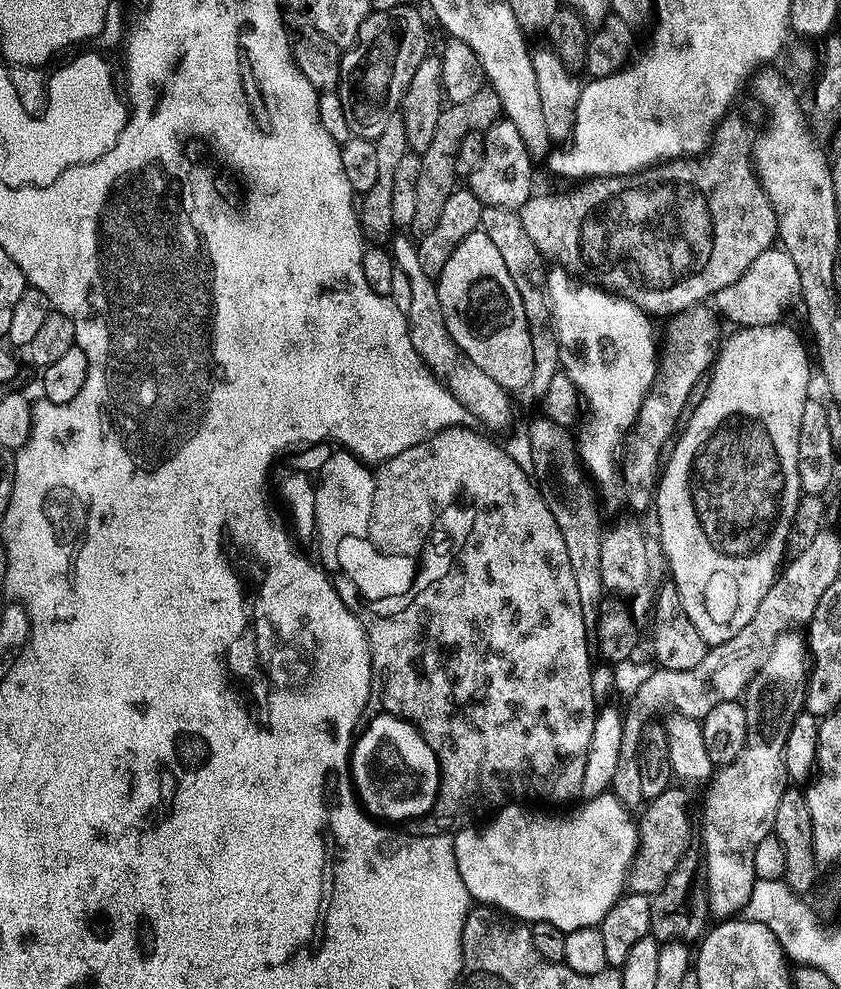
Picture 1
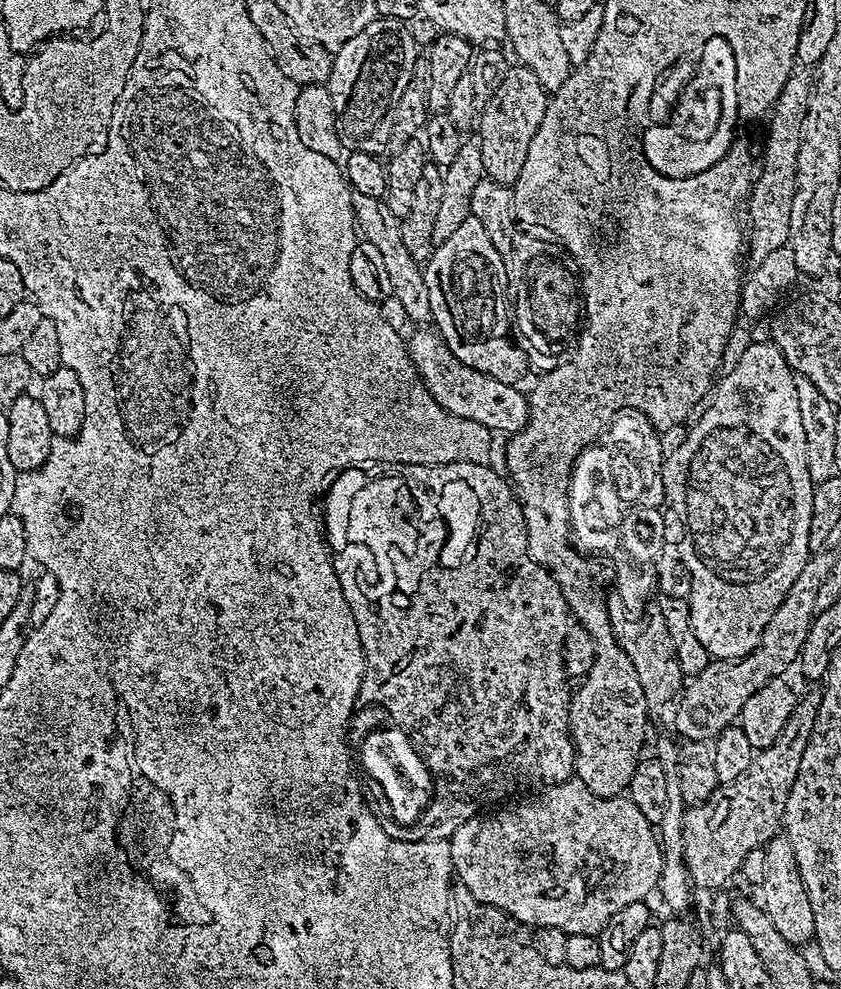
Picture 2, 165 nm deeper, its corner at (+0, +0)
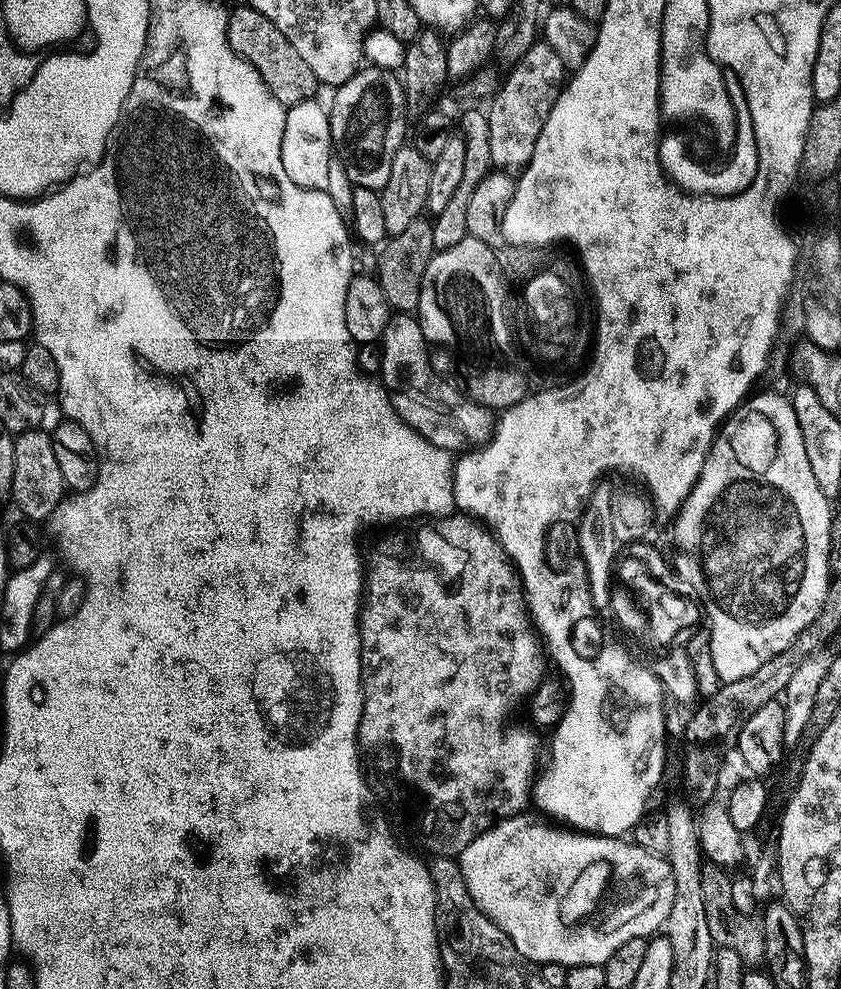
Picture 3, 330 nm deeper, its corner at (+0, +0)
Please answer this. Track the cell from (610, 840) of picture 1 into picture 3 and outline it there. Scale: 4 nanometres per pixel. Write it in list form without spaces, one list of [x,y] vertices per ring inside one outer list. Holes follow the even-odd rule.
[[[509,816],[507,820],[499,821],[487,828],[481,836],[474,838],[474,842],[470,842],[470,846],[466,846],[466,850],[462,850],[458,857],[458,863],[462,870],[462,878],[466,882],[466,890],[470,894],[470,898],[475,902],[476,908],[488,919],[493,920],[502,931],[510,938],[510,942],[514,942],[514,946],[518,950],[518,954],[522,954],[533,965],[543,966],[548,964],[562,964],[565,966],[571,966],[573,964],[585,963],[586,956],[583,956],[580,952],[574,952],[570,944],[562,944],[562,940],[570,940],[570,936],[562,936],[562,928],[558,922],[554,922],[554,930],[550,928],[550,932],[554,932],[554,936],[550,938],[548,942],[548,918],[578,918],[580,916],[580,910],[588,910],[598,894],[598,890],[602,888],[602,882],[604,882],[604,874],[606,874],[606,862],[620,862],[620,858],[628,858],[628,862],[632,862],[634,858],[644,858],[642,849],[639,843],[633,842],[631,844],[628,838],[617,838],[615,836],[601,836],[599,834],[585,834],[579,830],[565,830],[563,827],[551,828],[548,824],[520,824],[522,822],[520,816]],[[590,866],[596,866],[598,868],[598,874],[590,876]]]

